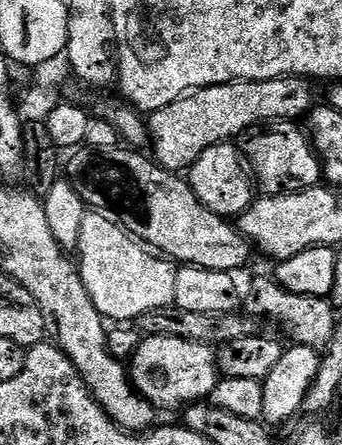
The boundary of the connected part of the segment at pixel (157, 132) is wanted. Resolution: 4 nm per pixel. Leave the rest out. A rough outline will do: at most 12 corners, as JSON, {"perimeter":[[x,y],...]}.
{"perimeter":[[307,80],[235,81],[149,116],[153,158],[189,169],[217,143],[301,120]]}

